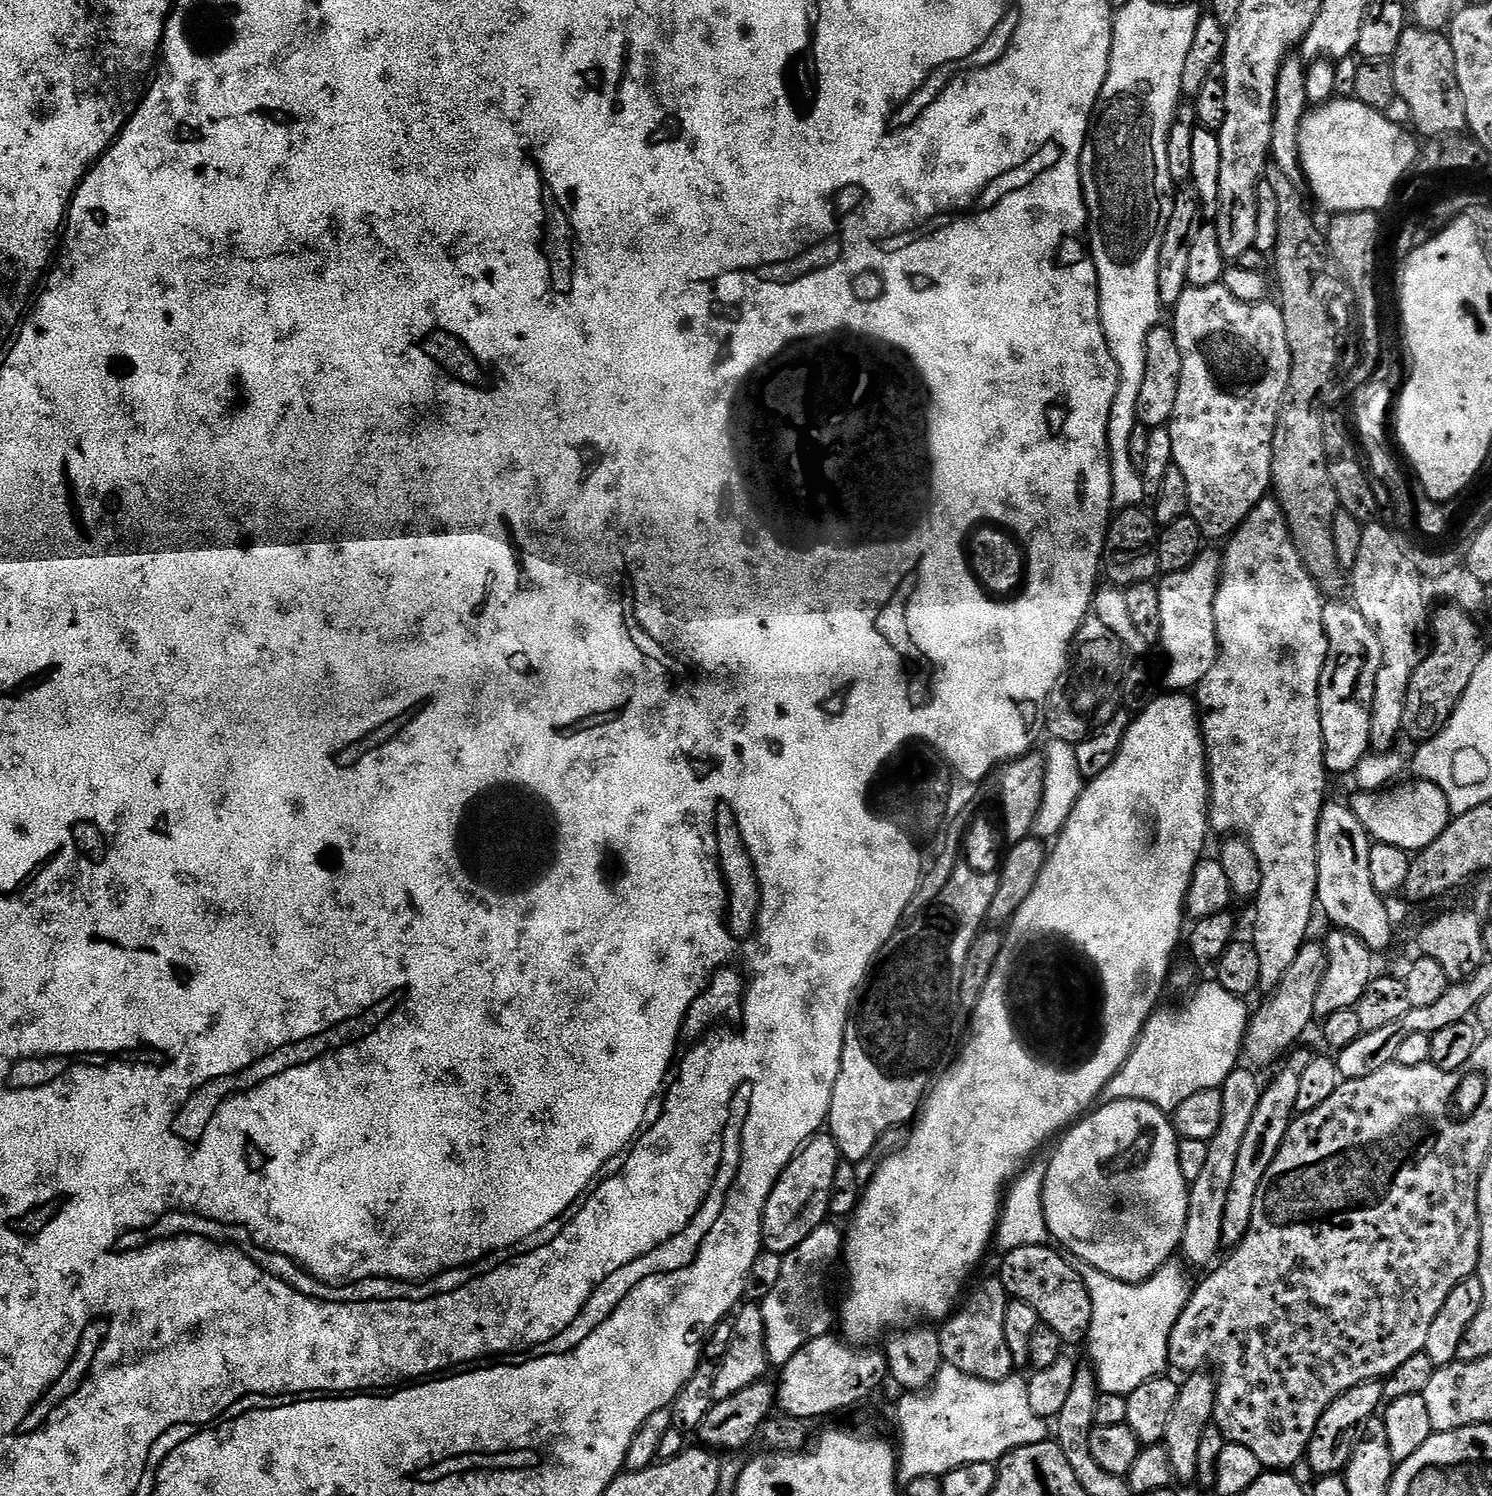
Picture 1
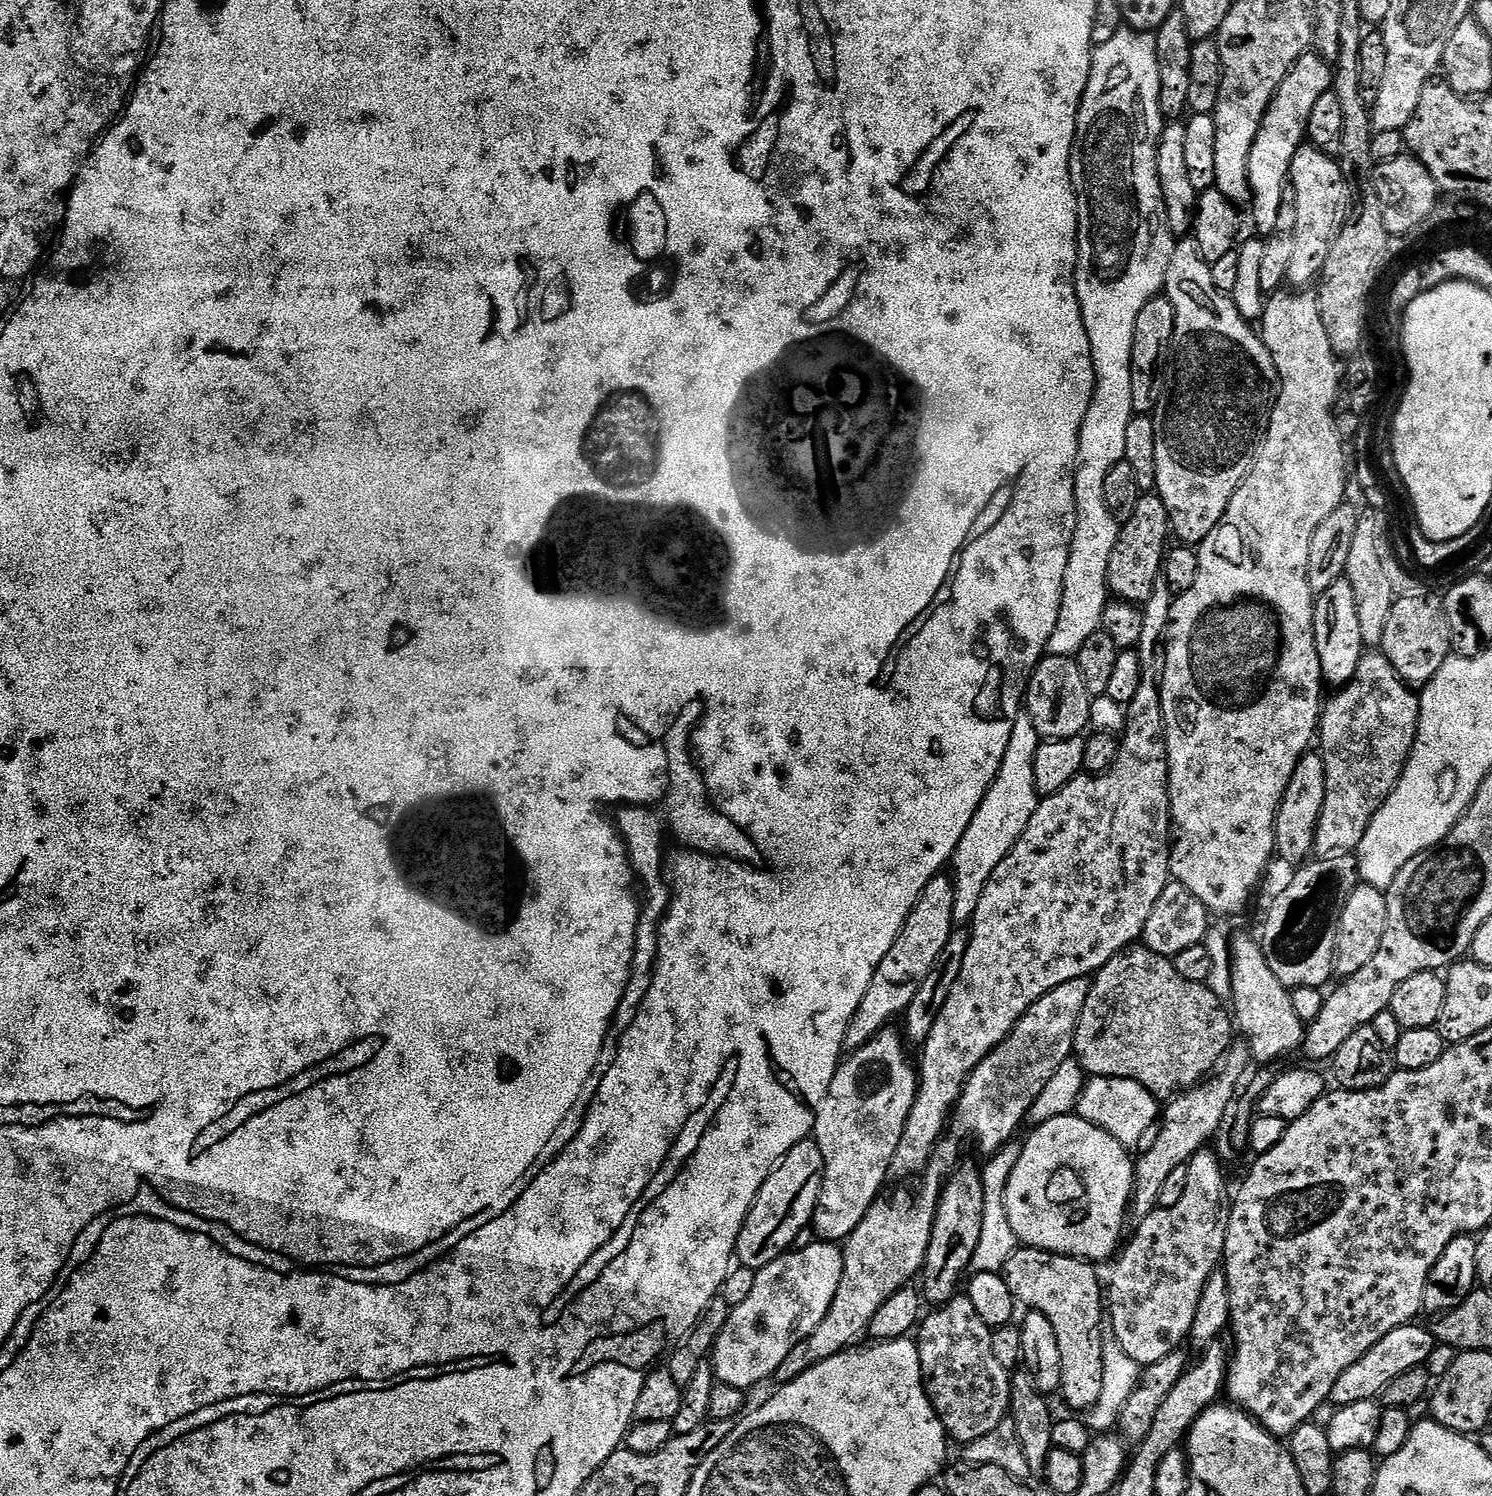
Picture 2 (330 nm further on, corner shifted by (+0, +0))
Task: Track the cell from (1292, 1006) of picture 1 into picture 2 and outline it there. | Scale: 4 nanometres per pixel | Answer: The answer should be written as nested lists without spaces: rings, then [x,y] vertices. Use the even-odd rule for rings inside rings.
[[[1233,1043],[1215,1074],[1209,1075],[1195,1087],[1181,1091],[1175,1098],[1167,1101],[1169,1104],[1163,1105],[1162,1115],[1158,1121],[1158,1131],[1155,1133],[1156,1141],[1154,1141],[1154,1136],[1151,1143],[1139,1153],[1140,1160],[1138,1156],[1134,1164],[1136,1182],[1132,1189],[1130,1208],[1135,1215],[1137,1212],[1137,1217],[1146,1217],[1158,1207],[1159,1195],[1166,1178],[1178,1167],[1187,1165],[1188,1159],[1205,1147],[1209,1143],[1208,1139],[1215,1132],[1217,1135],[1221,1131],[1226,1118],[1226,1110],[1238,1095],[1238,1089],[1245,1079],[1244,1071],[1247,1070],[1248,1064],[1250,1065],[1250,1053],[1247,1043]]]

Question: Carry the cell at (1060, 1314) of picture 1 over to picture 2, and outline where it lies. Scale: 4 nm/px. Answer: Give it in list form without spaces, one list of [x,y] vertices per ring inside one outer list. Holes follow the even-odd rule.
[[[1017,1247],[1015,1254],[1006,1262],[1002,1273],[1009,1284],[1010,1293],[1017,1305],[1025,1309],[1041,1312],[1050,1318],[1054,1332],[1058,1334],[1058,1350],[1062,1353],[1062,1382],[1059,1395],[1073,1408],[1073,1413],[1084,1414],[1095,1406],[1102,1398],[1106,1379],[1106,1363],[1104,1364],[1104,1332],[1106,1336],[1106,1292],[1100,1288],[1100,1276],[1096,1273],[1097,1265],[1076,1256],[1063,1256],[1046,1250]]]

